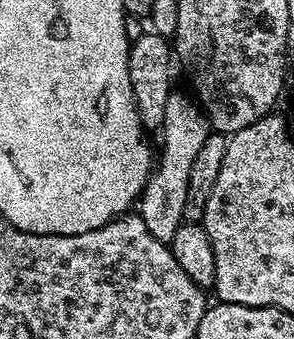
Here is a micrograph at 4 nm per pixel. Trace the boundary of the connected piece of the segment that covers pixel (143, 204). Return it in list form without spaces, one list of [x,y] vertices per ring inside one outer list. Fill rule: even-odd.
[[[171,91],[168,104],[164,107],[164,123],[160,127],[162,133],[162,150],[157,150],[150,177],[143,187],[136,202],[136,212],[144,219],[144,227],[152,239],[160,239],[169,243],[172,235],[183,225],[184,198],[188,196],[188,175],[192,172],[192,163],[204,147],[204,139],[212,132],[210,120],[203,112],[193,96],[185,97],[178,91]]]

